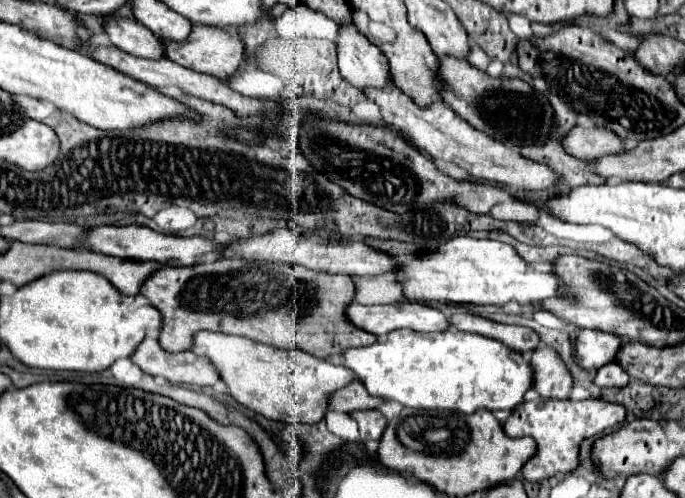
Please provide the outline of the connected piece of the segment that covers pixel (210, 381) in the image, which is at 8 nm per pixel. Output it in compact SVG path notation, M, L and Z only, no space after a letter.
M145 338L131 360L151 376L165 376L171 384L191 384L191 386L213 386L219 382L217 368L207 362L207 358L195 352L171 354L163 350L157 338Z

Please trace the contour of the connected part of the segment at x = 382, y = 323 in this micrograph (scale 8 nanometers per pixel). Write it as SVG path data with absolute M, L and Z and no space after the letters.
M409 300L387 306L363 306L353 302L347 308L347 320L357 328L371 332L375 336L383 336L399 328L409 328L419 332L449 330L449 318L443 312L427 304Z

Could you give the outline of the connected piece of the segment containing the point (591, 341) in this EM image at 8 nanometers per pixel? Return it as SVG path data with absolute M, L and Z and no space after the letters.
M579 330L573 338L573 358L587 370L599 370L603 364L611 364L617 360L617 352L623 346L623 340L615 334L601 330Z

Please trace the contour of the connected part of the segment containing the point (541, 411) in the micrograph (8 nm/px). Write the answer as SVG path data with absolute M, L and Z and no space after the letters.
M533 400L519 404L511 418L503 424L507 436L531 436L537 442L537 454L523 466L523 476L529 482L541 482L555 474L569 474L579 466L579 446L585 438L601 434L607 428L621 424L627 416L623 404L607 400Z

